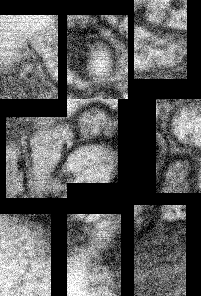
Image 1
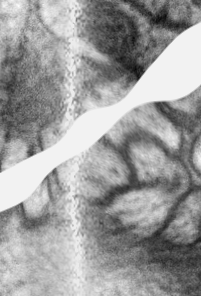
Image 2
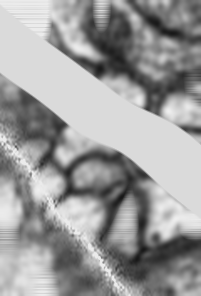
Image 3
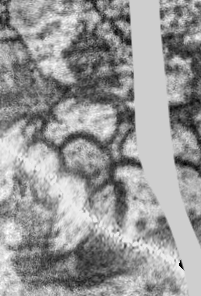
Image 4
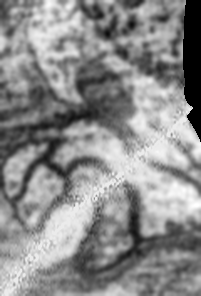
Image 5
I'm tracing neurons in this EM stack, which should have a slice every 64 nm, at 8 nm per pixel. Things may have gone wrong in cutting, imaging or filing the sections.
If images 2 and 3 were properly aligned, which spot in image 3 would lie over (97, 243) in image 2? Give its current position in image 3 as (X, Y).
(72, 262)

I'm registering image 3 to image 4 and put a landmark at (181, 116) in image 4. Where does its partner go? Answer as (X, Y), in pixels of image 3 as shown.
(178, 90)

